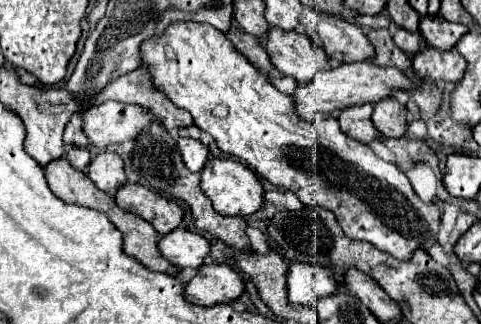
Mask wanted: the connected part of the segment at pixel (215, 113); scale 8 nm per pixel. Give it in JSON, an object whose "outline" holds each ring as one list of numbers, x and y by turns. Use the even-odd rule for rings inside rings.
{"outline":[[198,22,170,24,166,34,146,40,140,50,144,64,154,76,154,86,176,106,188,110,196,126,206,130,224,154,248,164,274,186,294,192,306,206,316,202,316,206,330,210,348,238,366,240,402,262,410,260,414,250,428,250,434,246,440,230,438,206,422,202,406,174,396,164,378,158,368,146,342,134,338,120,332,114,316,114,314,122,302,120,296,114,294,98,278,92,270,84,270,78,254,68,222,32]]}

